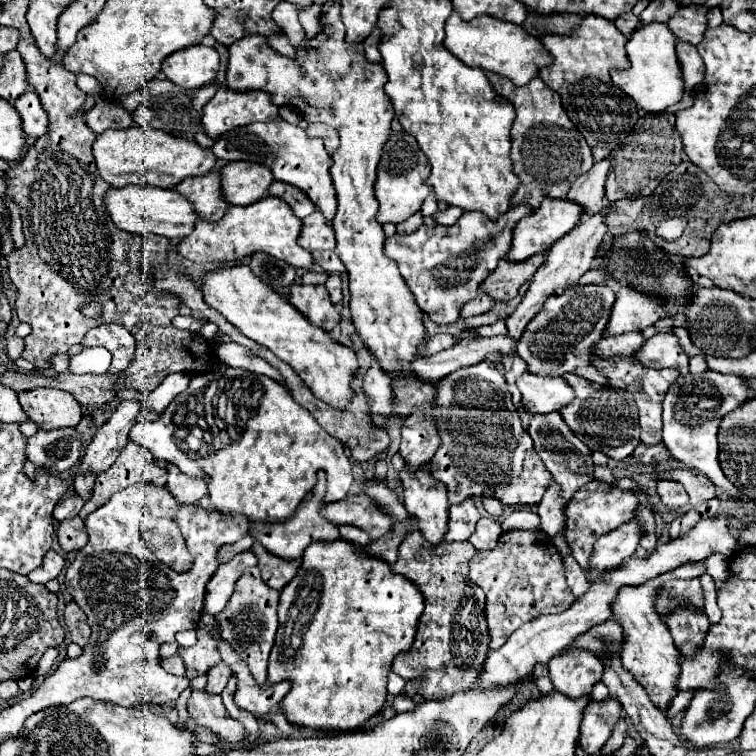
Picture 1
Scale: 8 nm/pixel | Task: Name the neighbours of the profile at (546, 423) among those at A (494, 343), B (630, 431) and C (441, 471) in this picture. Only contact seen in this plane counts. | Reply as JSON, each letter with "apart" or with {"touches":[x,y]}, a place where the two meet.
{"A":"apart","B":{"touches":[573,432]},"C":{"touches":[540,457]}}

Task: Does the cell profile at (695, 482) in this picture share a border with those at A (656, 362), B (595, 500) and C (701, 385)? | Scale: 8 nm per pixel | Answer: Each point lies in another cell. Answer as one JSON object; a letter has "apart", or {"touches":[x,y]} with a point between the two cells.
{"A":"apart","B":"apart","C":{"touches":[703,474]}}

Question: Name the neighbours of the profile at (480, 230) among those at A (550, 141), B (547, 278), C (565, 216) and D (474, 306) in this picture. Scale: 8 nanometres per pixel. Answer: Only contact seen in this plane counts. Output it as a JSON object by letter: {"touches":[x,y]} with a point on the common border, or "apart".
{"A":{"touches":[525,201]},"B":"apart","C":{"touches":[512,233]},"D":{"touches":[467,302]}}

